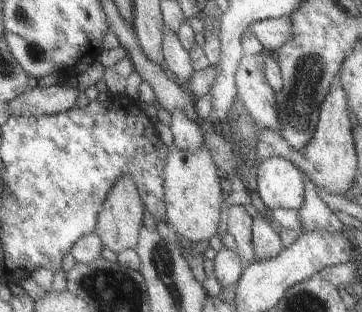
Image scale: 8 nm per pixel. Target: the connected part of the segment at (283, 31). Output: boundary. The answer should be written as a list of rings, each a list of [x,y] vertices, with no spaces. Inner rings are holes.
[[[288,16],[255,21],[249,25],[248,29],[264,46],[264,51],[276,51],[285,42],[290,41],[293,36],[291,34],[291,21]]]

